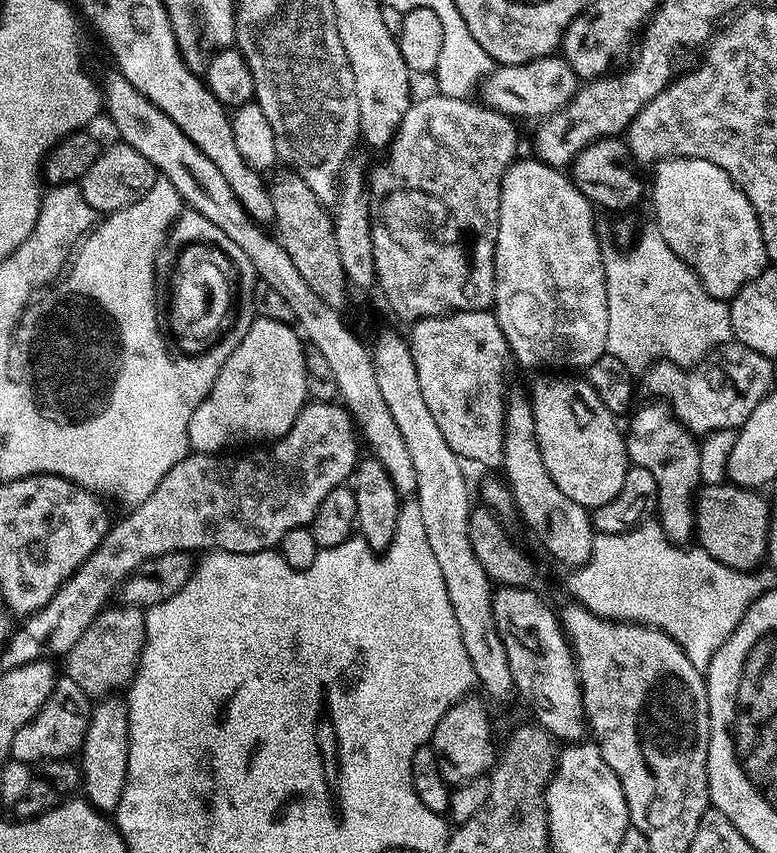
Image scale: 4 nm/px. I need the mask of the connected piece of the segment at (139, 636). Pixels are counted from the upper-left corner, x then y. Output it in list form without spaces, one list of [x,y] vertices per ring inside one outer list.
[[[121,603],[112,607],[105,607],[96,615],[62,660],[63,675],[74,678],[90,698],[103,698],[127,689],[136,677],[136,667],[140,665],[144,649],[145,609]]]

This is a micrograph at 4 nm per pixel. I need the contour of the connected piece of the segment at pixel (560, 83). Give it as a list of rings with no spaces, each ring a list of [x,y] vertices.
[[[553,54],[543,56],[537,60],[531,60],[525,64],[501,64],[493,67],[492,71],[482,81],[482,92],[484,88],[483,103],[495,112],[501,112],[503,116],[519,118],[524,120],[539,121],[541,118],[554,114],[559,108],[564,108],[571,102],[573,94],[578,87],[576,71],[569,66],[563,55]]]

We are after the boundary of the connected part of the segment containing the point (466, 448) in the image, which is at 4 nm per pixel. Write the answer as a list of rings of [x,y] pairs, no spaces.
[[[470,310],[445,312],[442,316],[423,316],[411,328],[412,333],[407,333],[406,339],[414,358],[414,370],[418,372],[418,387],[438,430],[442,430],[442,438],[446,438],[450,450],[454,450],[461,461],[473,460],[484,468],[499,469],[504,462],[504,375],[510,365],[510,353],[496,321],[495,311]]]

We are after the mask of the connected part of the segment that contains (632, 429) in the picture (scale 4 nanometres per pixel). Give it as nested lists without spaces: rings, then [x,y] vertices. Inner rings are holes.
[[[648,403],[652,404],[646,405],[645,408],[637,407],[631,413],[632,421],[629,422],[628,428],[626,427],[628,459],[633,465],[650,470],[650,474],[654,474],[658,482],[656,512],[659,526],[673,544],[684,546],[693,539],[696,527],[694,493],[702,484],[699,476],[700,445],[697,437],[680,425],[667,404]]]

